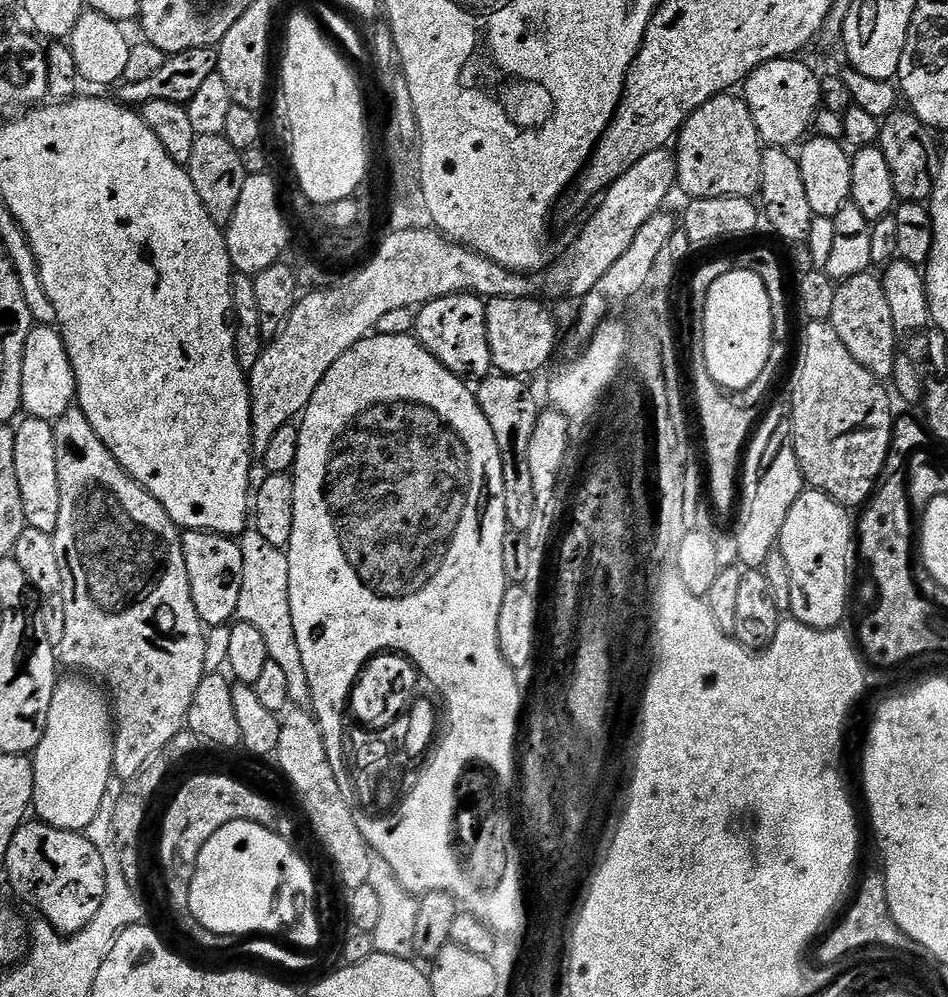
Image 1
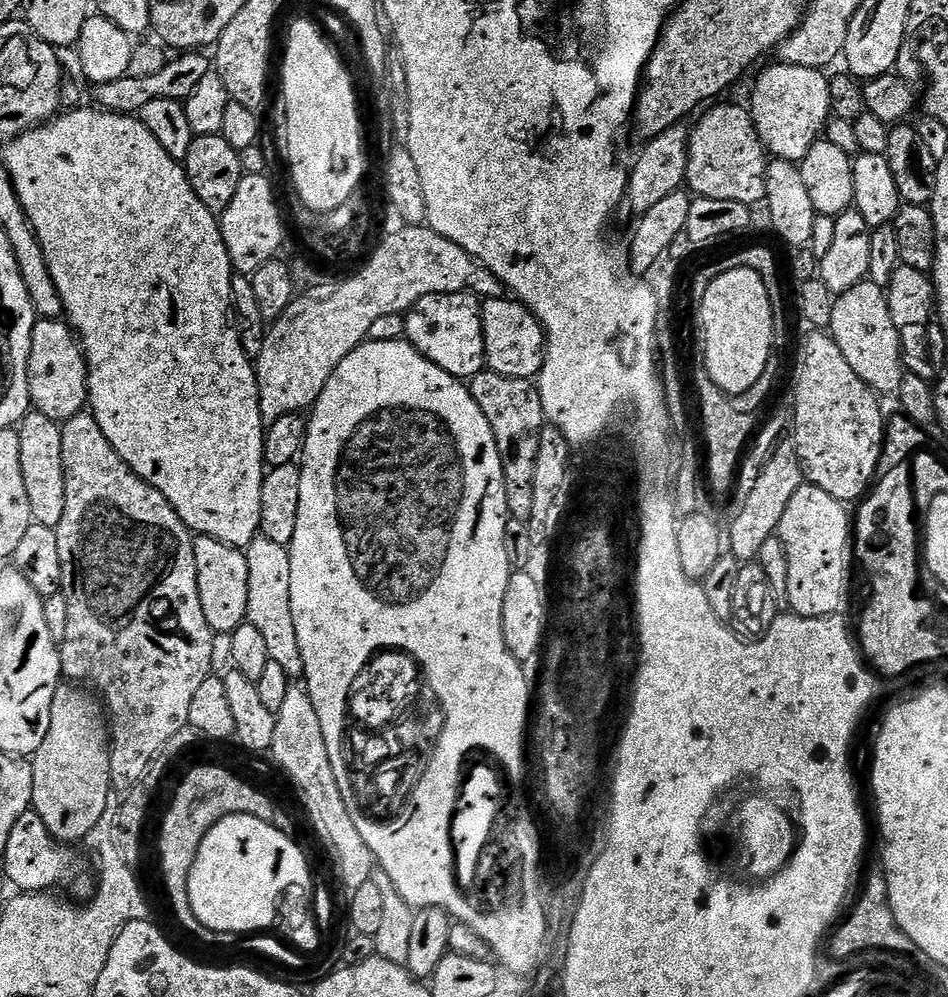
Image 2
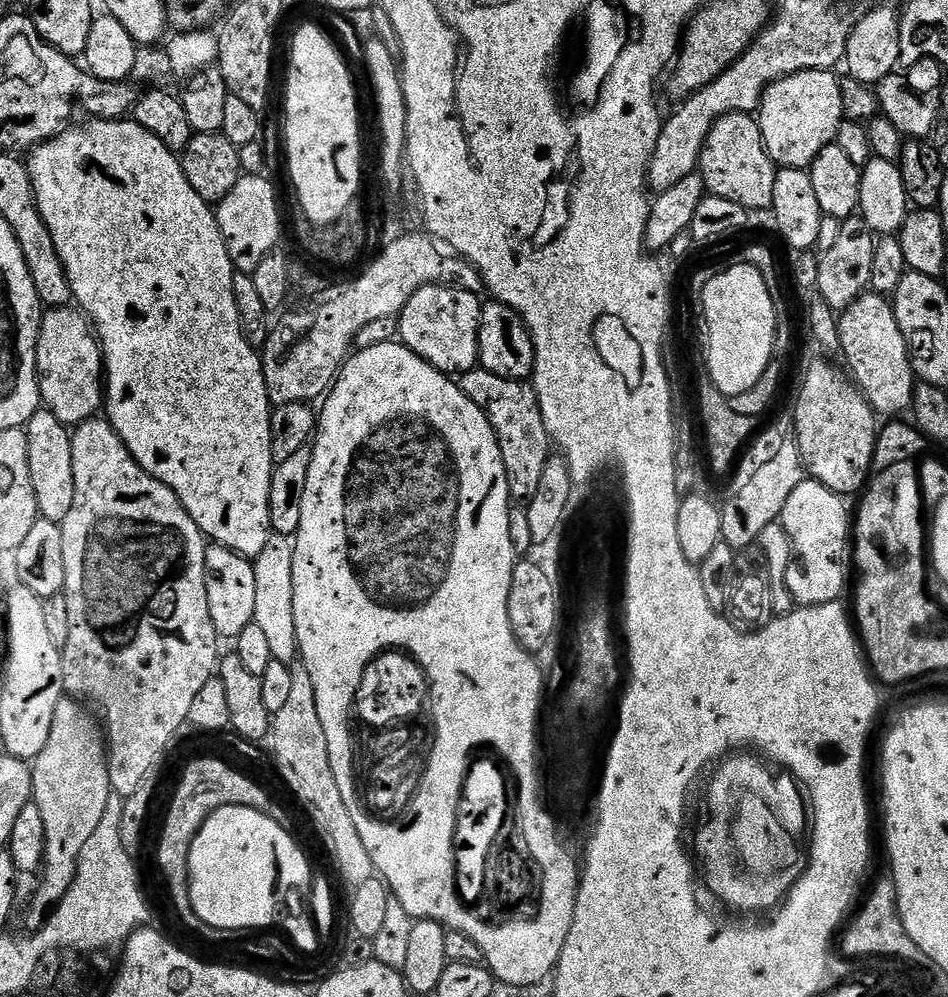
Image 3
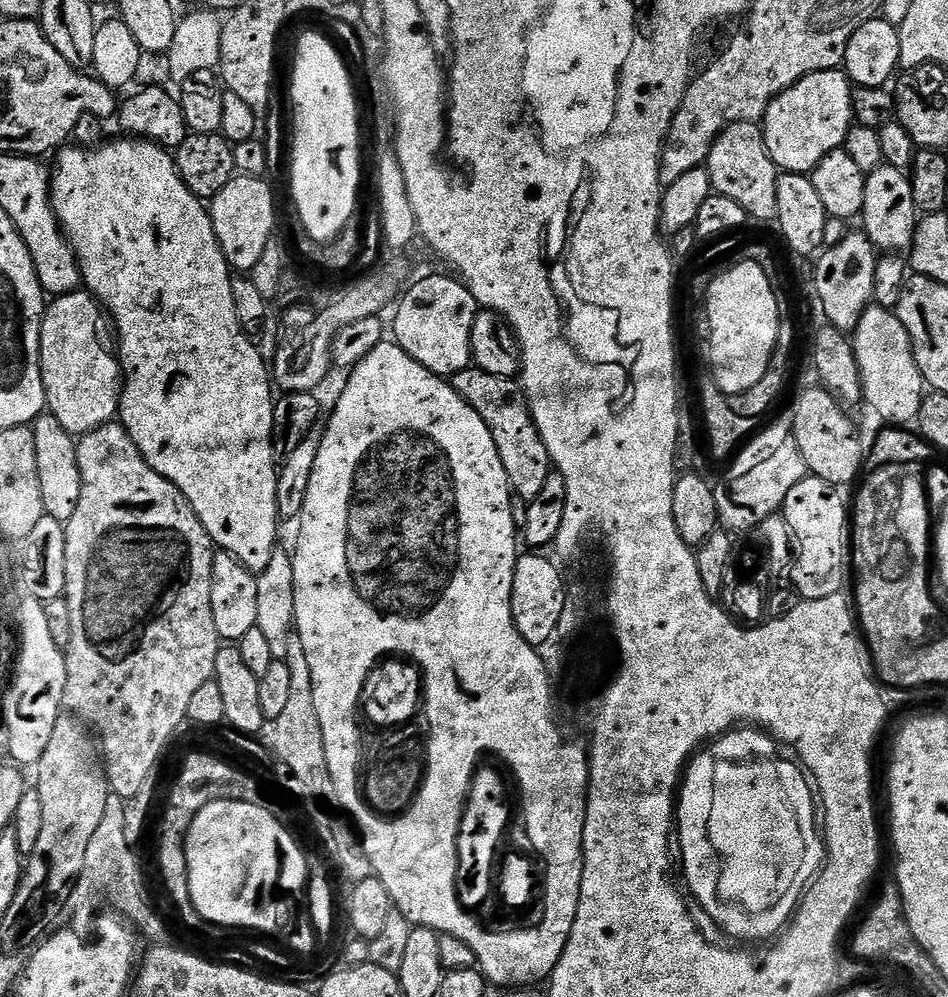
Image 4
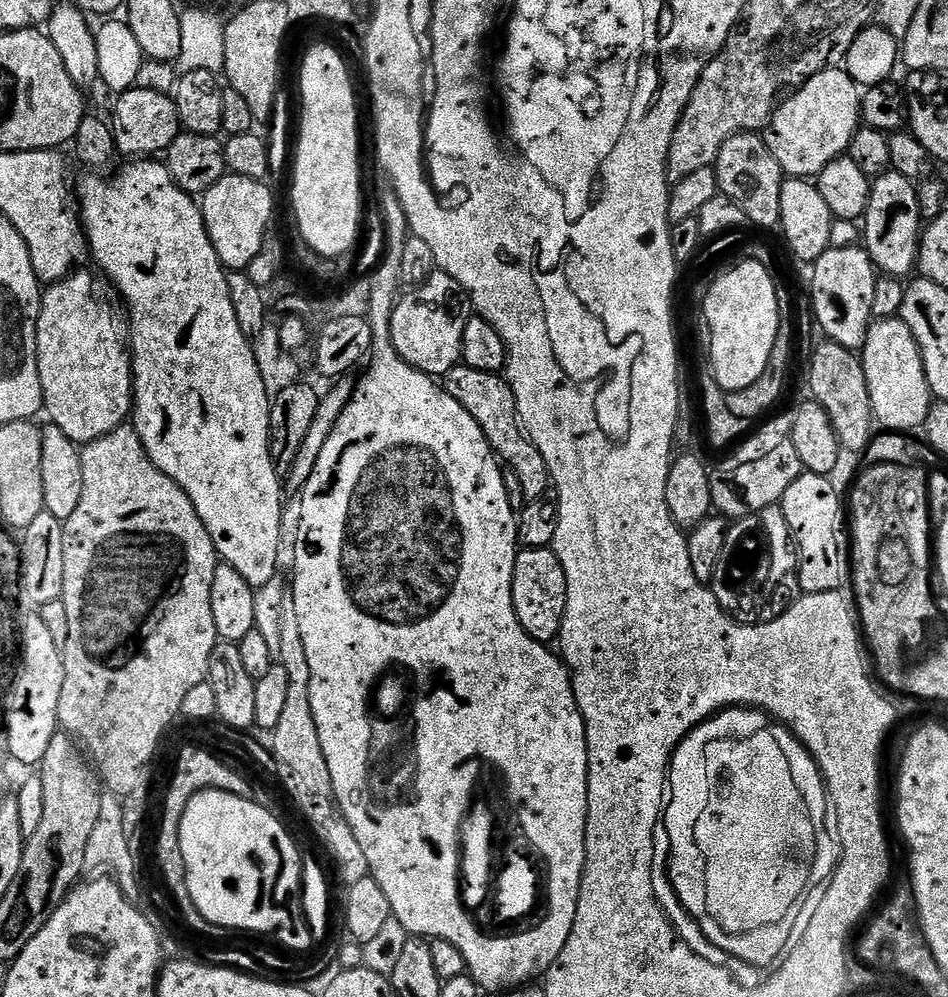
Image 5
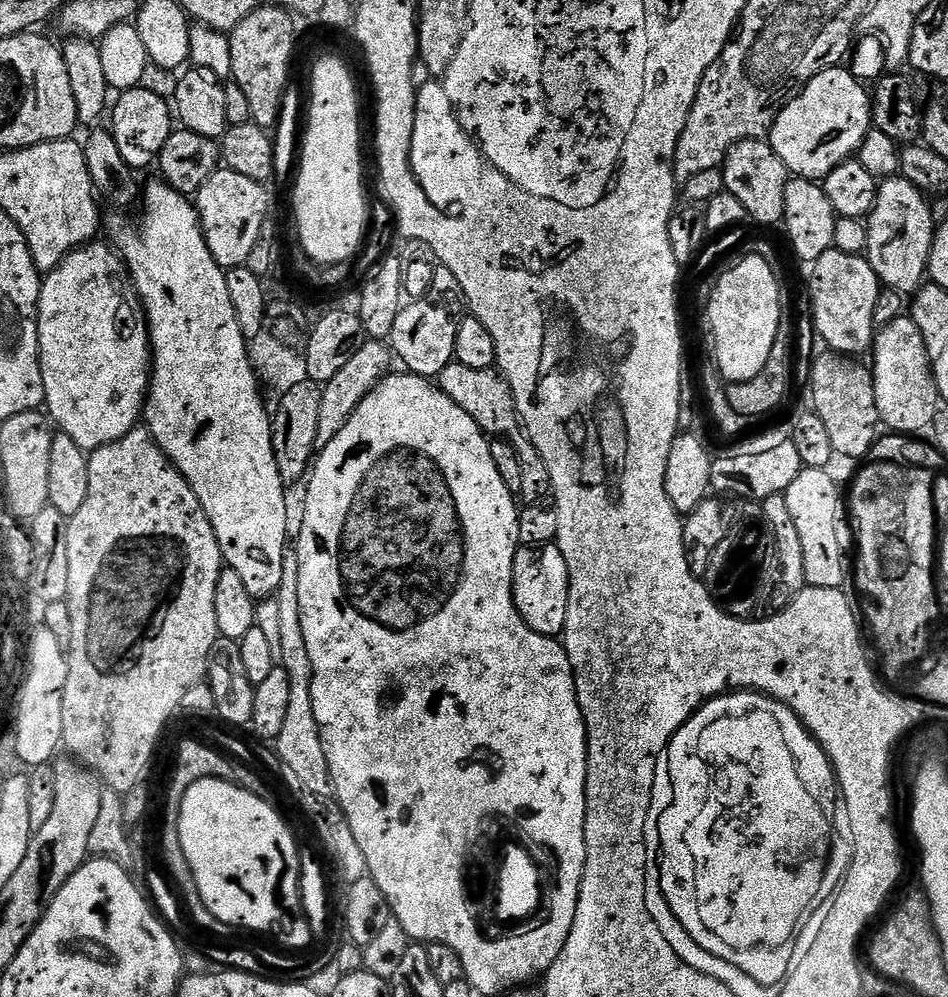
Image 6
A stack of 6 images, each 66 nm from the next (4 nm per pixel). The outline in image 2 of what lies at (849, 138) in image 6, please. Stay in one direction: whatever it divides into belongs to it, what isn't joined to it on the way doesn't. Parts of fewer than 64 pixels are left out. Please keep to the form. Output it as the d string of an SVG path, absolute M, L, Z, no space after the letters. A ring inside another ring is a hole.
M773 62L769 68L764 68L756 76L756 85L752 88L752 104L750 111L752 121L758 130L758 138L764 143L765 153L778 160L799 162L806 158L810 146L821 139L822 133L827 129L832 107L830 106L829 77L819 68L794 66Z

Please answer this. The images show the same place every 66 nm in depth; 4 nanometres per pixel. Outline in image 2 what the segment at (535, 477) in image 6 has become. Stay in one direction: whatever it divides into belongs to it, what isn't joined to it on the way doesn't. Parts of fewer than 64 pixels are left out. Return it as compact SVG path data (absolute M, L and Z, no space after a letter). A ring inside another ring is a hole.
M485 370L472 377L470 391L482 414L486 414L490 430L494 430L498 458L502 458L509 517L527 521L534 510L534 462L538 462L538 442L546 427L540 389L532 380L506 378Z

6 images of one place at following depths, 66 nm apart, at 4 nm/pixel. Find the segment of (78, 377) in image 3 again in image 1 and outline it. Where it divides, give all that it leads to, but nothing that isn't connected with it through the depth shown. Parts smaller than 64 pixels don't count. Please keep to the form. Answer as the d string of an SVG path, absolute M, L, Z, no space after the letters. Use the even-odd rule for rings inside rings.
M33 326L22 350L22 398L21 409L28 416L55 421L74 406L76 379L66 354L64 340L52 326Z

